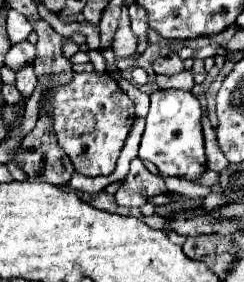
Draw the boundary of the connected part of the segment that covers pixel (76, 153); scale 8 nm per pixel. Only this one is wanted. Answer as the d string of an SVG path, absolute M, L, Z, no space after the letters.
M94 71L94 73L72 73L72 79L70 79L68 83L58 83L58 85L50 87L50 89L44 93L42 101L38 103L38 113L40 113L40 115L48 113L48 117L52 119L52 131L54 131L54 135L56 135L56 139L58 139L60 149L70 157L70 161L72 161L72 165L74 165L74 171L80 173L80 175L86 175L86 177L110 175L110 173L114 171L116 161L118 161L118 157L120 157L120 151L122 151L122 147L124 147L124 141L126 141L126 137L128 137L128 133L130 133L130 127L132 127L132 123L134 123L134 119L136 119L136 115L134 115L134 103L130 101L130 97L118 87L118 83L116 83L108 73L96 73L96 71Z

